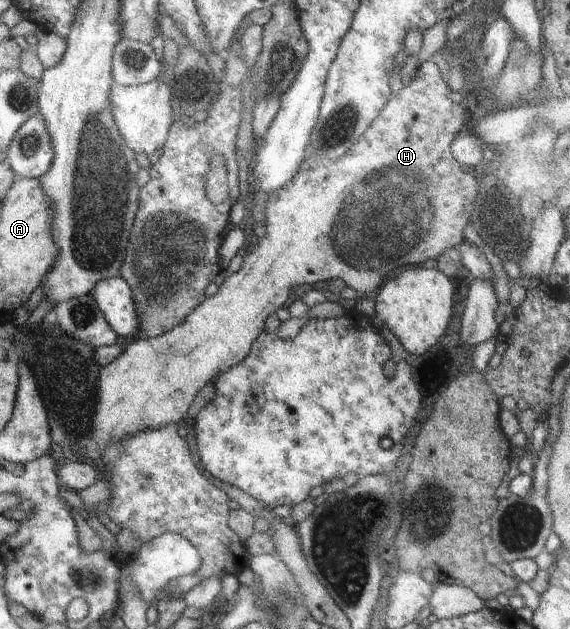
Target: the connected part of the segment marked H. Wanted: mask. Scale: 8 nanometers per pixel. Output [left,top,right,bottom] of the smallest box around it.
[71,60,479,463]

